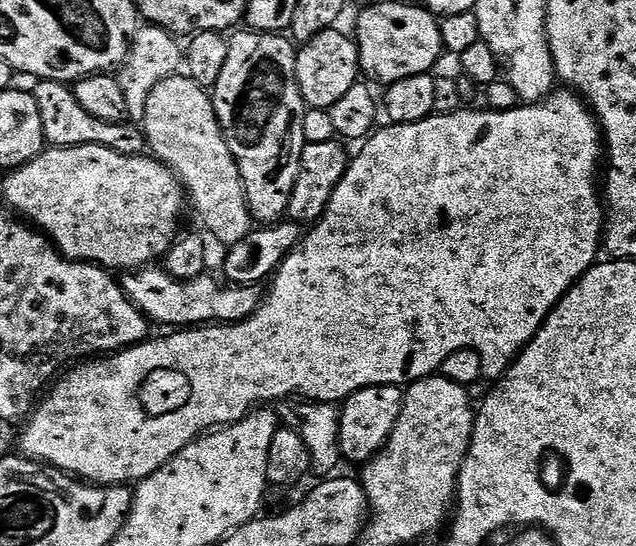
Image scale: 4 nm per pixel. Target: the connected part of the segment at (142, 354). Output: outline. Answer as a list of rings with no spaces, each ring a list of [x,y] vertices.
[[[557,89],[546,95],[539,103],[516,106],[511,108],[510,111],[465,111],[466,109],[458,109],[446,115],[434,113],[418,123],[385,125],[385,128],[382,126],[380,129],[374,130],[373,134],[360,144],[361,152],[358,155],[354,154],[352,156],[349,167],[345,171],[345,176],[339,181],[339,185],[335,189],[335,193],[331,197],[327,209],[322,213],[321,218],[312,224],[310,231],[313,232],[310,235],[308,232],[302,238],[301,242],[289,252],[287,258],[281,260],[281,266],[277,268],[271,279],[273,288],[267,291],[267,294],[261,300],[261,304],[257,307],[257,312],[250,319],[244,319],[242,323],[231,323],[228,325],[201,325],[196,329],[177,329],[172,333],[165,333],[169,335],[163,336],[162,339],[150,337],[144,343],[136,343],[134,347],[127,347],[124,351],[110,353],[104,356],[104,358],[97,357],[92,361],[86,362],[84,365],[74,366],[72,370],[65,373],[70,373],[70,375],[62,374],[52,384],[51,390],[40,400],[36,410],[28,416],[27,422],[24,424],[26,427],[21,431],[20,454],[26,459],[36,459],[39,463],[55,467],[58,471],[64,471],[82,481],[88,481],[98,485],[133,485],[142,479],[146,479],[148,475],[155,473],[163,465],[167,465],[167,461],[175,458],[187,444],[193,443],[194,440],[201,438],[202,435],[214,430],[214,428],[220,429],[228,427],[231,423],[237,423],[240,419],[244,419],[250,410],[256,408],[258,404],[273,405],[278,401],[284,401],[290,397],[300,397],[314,403],[331,403],[337,405],[348,399],[350,395],[363,390],[364,387],[396,387],[398,385],[415,383],[419,379],[427,379],[430,375],[440,372],[443,361],[447,361],[447,357],[451,357],[451,353],[455,353],[459,349],[467,349],[468,347],[479,353],[480,371],[483,374],[484,380],[489,383],[496,382],[497,379],[505,374],[506,369],[512,364],[513,360],[520,355],[522,349],[537,336],[537,330],[545,324],[545,318],[551,314],[562,297],[573,288],[573,284],[590,267],[598,262],[599,256],[597,256],[597,250],[600,252],[603,247],[603,228],[605,225],[603,199],[599,194],[599,171],[597,175],[597,166],[600,163],[602,166],[603,163],[603,136],[601,134],[601,125],[597,122],[597,116],[587,106],[586,100],[582,99],[572,89]]]

